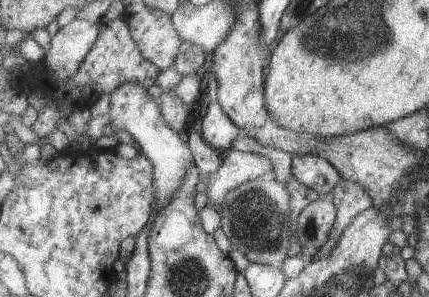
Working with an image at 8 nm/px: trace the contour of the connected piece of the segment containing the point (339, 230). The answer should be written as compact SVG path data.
M342 179L334 189L334 203L337 206L338 214L336 219L336 225L331 236L329 236L329 242L317 252L314 260L321 260L321 258L327 258L331 254L331 250L335 250L337 242L341 240L341 234L345 231L345 228L361 214L369 208L374 206L373 198L367 194L367 190L361 187L359 182L353 180Z

